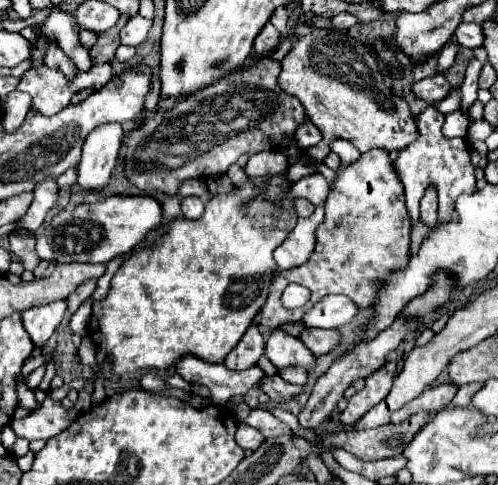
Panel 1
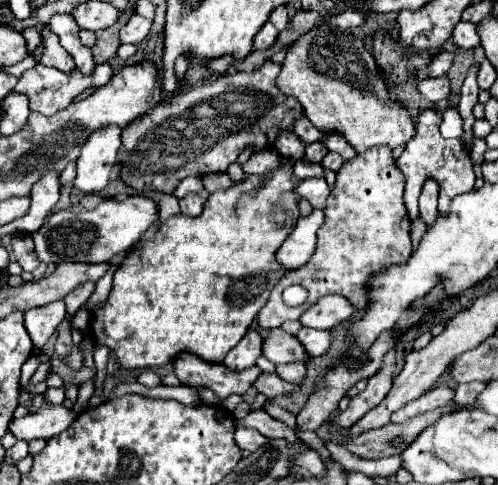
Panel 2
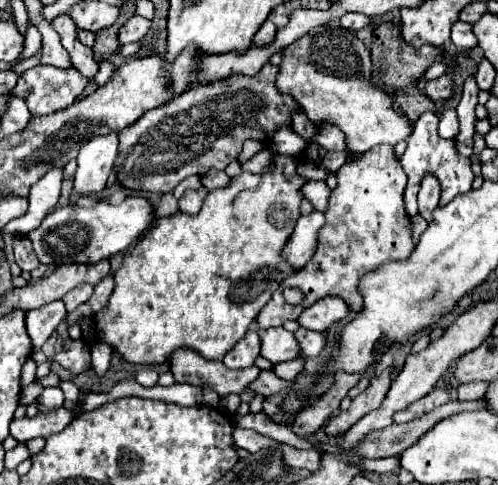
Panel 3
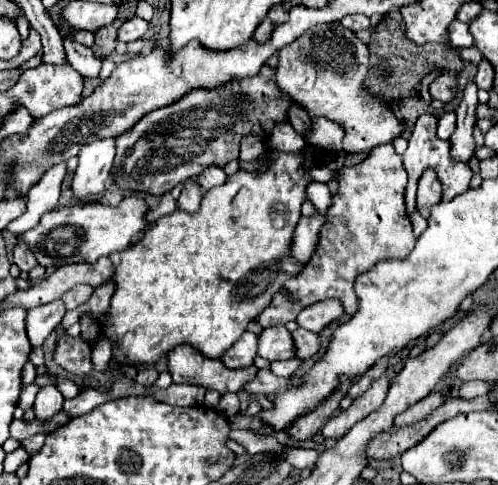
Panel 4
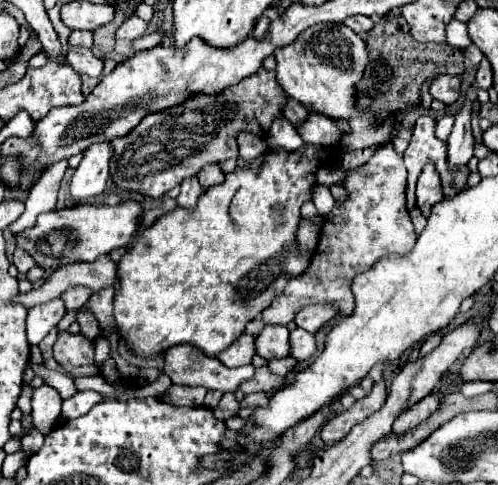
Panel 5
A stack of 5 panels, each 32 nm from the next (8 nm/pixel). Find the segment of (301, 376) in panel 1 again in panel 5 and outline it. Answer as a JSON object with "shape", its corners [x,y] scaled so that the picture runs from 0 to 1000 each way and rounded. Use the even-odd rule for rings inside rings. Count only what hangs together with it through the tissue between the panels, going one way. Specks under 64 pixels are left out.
{"shape":[[[578,734],[578,738],[570,738],[570,742],[546,742],[546,746],[538,746],[538,759],[542,759],[546,771],[554,771],[554,775],[574,775],[578,767],[590,763],[594,751],[598,751],[598,746],[586,742],[586,734]]]}

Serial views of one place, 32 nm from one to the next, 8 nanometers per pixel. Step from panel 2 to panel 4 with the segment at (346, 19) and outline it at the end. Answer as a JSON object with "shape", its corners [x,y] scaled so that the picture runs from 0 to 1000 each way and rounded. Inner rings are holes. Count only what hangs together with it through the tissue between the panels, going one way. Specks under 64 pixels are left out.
{"shape":[[[699,29],[699,33],[691,33],[683,45],[687,45],[691,58],[703,58],[707,66],[719,66],[719,62],[727,62],[727,58],[747,54],[747,41],[743,41],[739,33],[731,33],[731,29]]]}

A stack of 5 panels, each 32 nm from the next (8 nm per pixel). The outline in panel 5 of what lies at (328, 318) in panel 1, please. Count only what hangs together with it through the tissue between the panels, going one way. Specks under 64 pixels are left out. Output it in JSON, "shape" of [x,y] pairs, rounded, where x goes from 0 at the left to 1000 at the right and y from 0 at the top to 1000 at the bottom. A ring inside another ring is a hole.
{"shape":[[[631,627],[618,635],[606,635],[594,647],[594,668],[618,685],[639,685],[659,660],[675,656],[683,647],[675,627]]]}

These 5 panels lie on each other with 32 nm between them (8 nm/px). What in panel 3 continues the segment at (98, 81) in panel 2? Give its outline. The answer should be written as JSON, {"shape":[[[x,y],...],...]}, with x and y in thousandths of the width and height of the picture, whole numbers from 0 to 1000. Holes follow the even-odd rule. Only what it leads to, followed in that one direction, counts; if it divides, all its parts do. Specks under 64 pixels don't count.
{"shape":[[[217,124],[201,132],[201,144],[197,144],[197,153],[193,153],[189,161],[173,161],[173,157],[165,157],[161,148],[153,148],[149,140],[141,140],[141,144],[120,144],[120,140],[108,140],[108,136],[84,136],[84,132],[76,132],[72,140],[52,144],[52,148],[36,161],[36,173],[32,173],[32,181],[28,181],[20,194],[24,194],[24,198],[44,198],[44,202],[52,202],[52,214],[56,214],[56,223],[60,223],[64,235],[104,235],[104,231],[112,231],[112,227],[137,223],[137,219],[145,214],[145,190],[149,190],[149,194],[161,194],[161,190],[177,177],[177,169],[189,165],[197,177],[209,177],[209,173],[221,165],[225,148],[229,148],[229,136],[225,136],[225,128],[217,128]]]}

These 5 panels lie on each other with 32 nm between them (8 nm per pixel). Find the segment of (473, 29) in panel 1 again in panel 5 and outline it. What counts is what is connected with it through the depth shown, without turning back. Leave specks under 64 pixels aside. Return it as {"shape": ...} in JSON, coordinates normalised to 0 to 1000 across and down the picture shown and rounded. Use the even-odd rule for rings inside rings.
{"shape":[[[908,41],[900,49],[900,62],[896,62],[896,87],[908,95],[908,99],[940,99],[948,91],[944,74],[940,74],[940,62],[936,62],[936,49],[932,45],[920,45],[920,41]]]}

